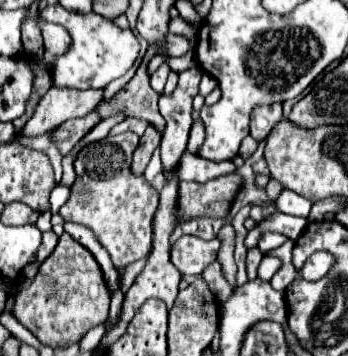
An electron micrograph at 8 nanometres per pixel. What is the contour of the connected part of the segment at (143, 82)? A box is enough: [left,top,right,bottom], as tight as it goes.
[97,48,165,132]

